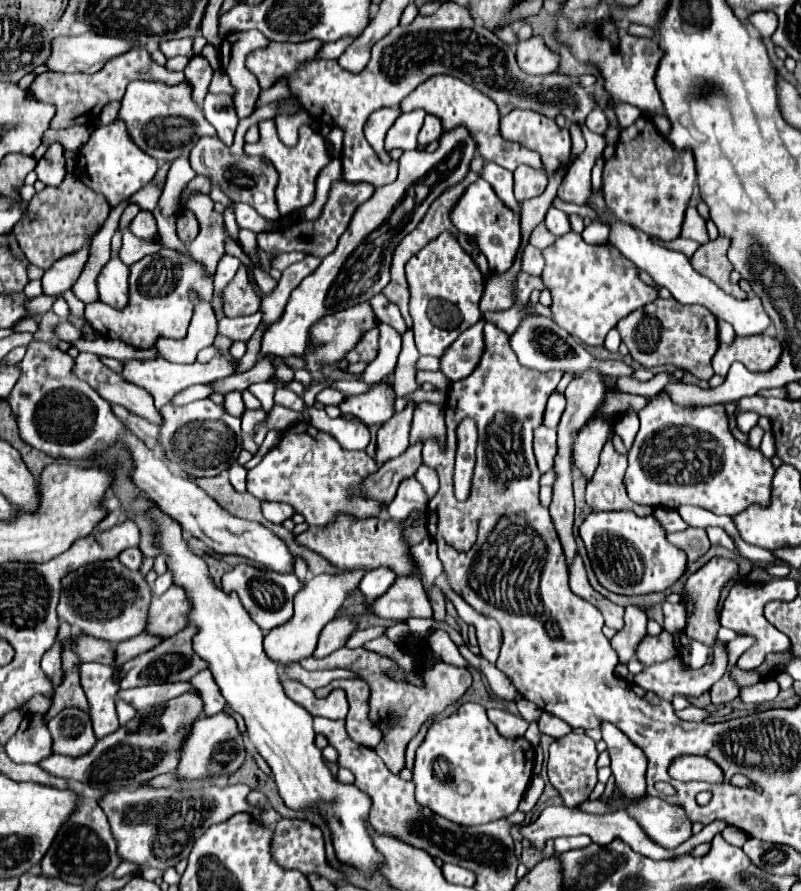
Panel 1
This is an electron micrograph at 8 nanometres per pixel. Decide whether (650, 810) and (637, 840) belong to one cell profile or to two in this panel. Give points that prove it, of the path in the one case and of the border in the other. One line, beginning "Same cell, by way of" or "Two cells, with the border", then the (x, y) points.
Two cells, with the border (627, 810), (640, 824), (640, 827), (643, 827), (645, 834), (648, 834), (648, 837), (653, 842), (668, 849), (678, 847)

